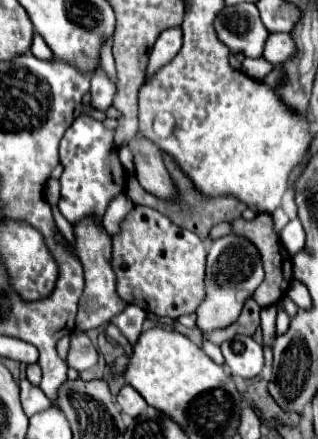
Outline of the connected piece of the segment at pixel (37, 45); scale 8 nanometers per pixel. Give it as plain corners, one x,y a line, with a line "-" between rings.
34,35
34,45
32,45
32,53
38,57
38,59
52,59
52,51
48,49
48,45
44,43
44,39
40,35

